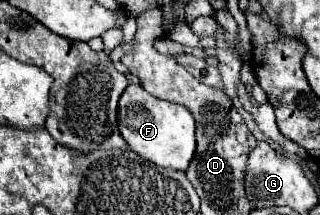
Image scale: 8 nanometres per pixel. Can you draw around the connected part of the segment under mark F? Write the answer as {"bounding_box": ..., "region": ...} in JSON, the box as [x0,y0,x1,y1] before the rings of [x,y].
{"bounding_box":[119,84,195,172],"region":[[[129,84],[119,100],[119,132],[133,152],[149,162],[185,172],[195,154],[195,118],[193,114],[175,102],[159,100],[151,96],[141,84]]]}

